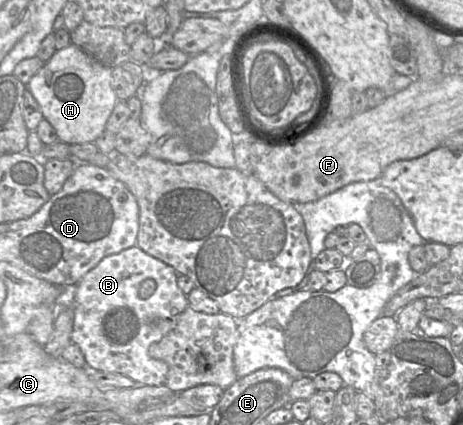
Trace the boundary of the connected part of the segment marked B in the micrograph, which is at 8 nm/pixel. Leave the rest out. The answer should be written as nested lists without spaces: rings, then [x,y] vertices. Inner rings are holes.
[[[137,245],[103,258],[90,270],[76,284],[72,305],[74,321],[71,342],[80,348],[86,366],[89,369],[125,375],[136,385],[165,385],[168,365],[162,360],[152,358],[148,349],[175,327],[178,317],[189,306],[187,296],[178,287],[177,278],[178,273],[172,266],[147,254]],[[146,279],[156,282],[156,290],[149,298],[141,299],[139,288]]]

